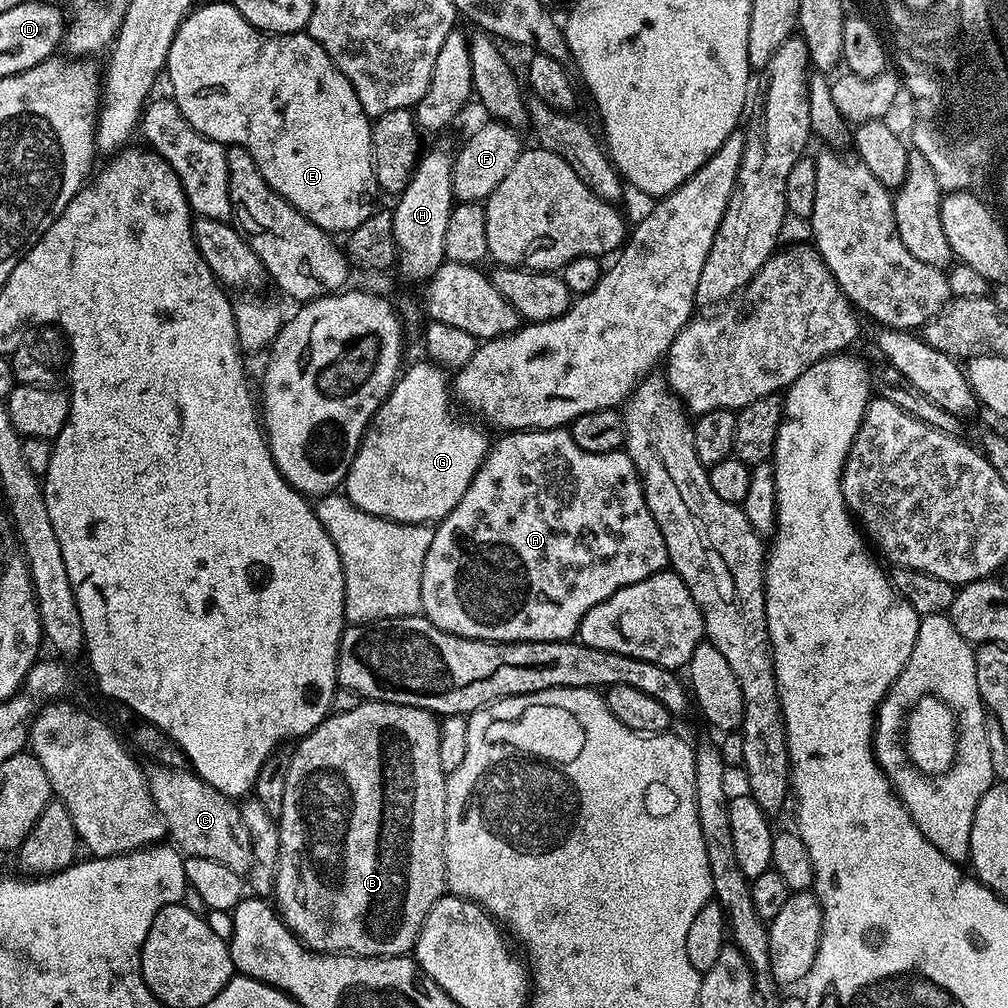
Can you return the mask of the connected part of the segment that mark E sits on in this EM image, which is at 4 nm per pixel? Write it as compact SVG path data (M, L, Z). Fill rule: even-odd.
M230 2L204 4L201 8L199 5L193 7L192 11L184 17L180 28L174 34L174 42L170 46L166 65L166 80L167 76L168 84L172 87L171 99L176 102L178 110L182 112L194 130L225 146L250 150L250 158L258 162L258 170L262 170L262 178L266 178L268 185L279 196L286 198L290 206L294 206L305 218L314 222L325 232L329 234L350 233L358 226L362 226L362 222L366 222L366 218L370 218L373 212L377 211L378 185L372 165L372 120L362 110L362 102L358 102L358 94L354 94L354 86L350 86L350 82L326 54L326 50L322 50L322 46L318 46L318 42L314 42L314 38L308 35L307 31L277 36L262 32L250 22L246 22L246 18L242 18L242 14L238 14L238 10Z

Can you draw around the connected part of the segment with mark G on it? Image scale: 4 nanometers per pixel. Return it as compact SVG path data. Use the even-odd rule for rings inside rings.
M431 362L423 363L412 364L409 368L407 365L401 371L392 391L373 414L372 423L360 441L360 449L348 467L342 492L358 510L371 516L399 524L432 526L458 506L462 494L466 494L474 474L490 451L490 439L479 423L471 424L452 413L454 400L450 395L449 377L444 377L447 376L445 369Z

